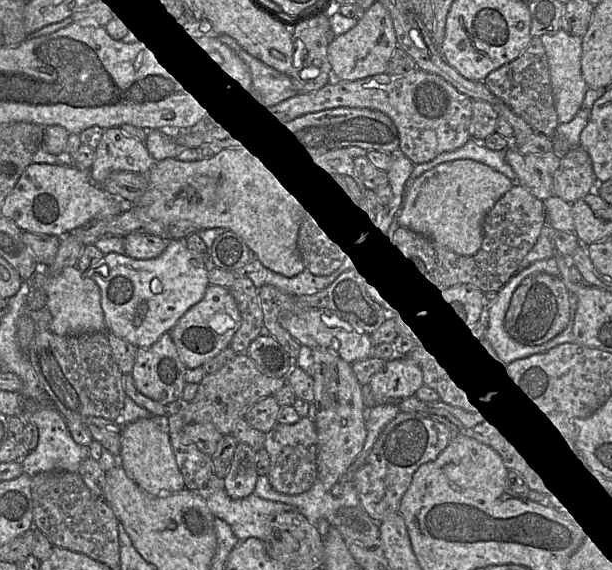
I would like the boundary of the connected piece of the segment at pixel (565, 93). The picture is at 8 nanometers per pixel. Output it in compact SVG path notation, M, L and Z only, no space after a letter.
M560 29L552 35L540 37L548 59L554 108L560 123L568 123L581 109L588 86L582 77L582 37L572 36Z

